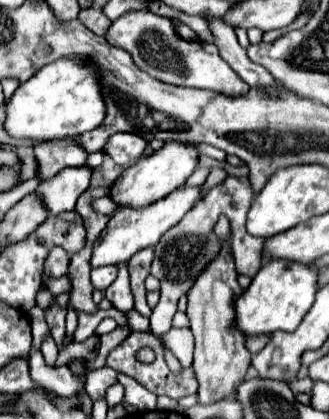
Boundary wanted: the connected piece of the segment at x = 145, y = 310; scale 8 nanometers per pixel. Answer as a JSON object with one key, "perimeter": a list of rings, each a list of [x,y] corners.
{"perimeter":[[[148,247],[148,249],[132,255],[132,259],[128,261],[130,283],[132,283],[132,291],[134,291],[134,299],[136,299],[134,309],[144,317],[150,317],[150,313],[152,313],[152,309],[146,303],[146,289],[144,289],[144,279],[150,275],[152,257],[154,257],[154,251],[152,251],[152,247]]]}

